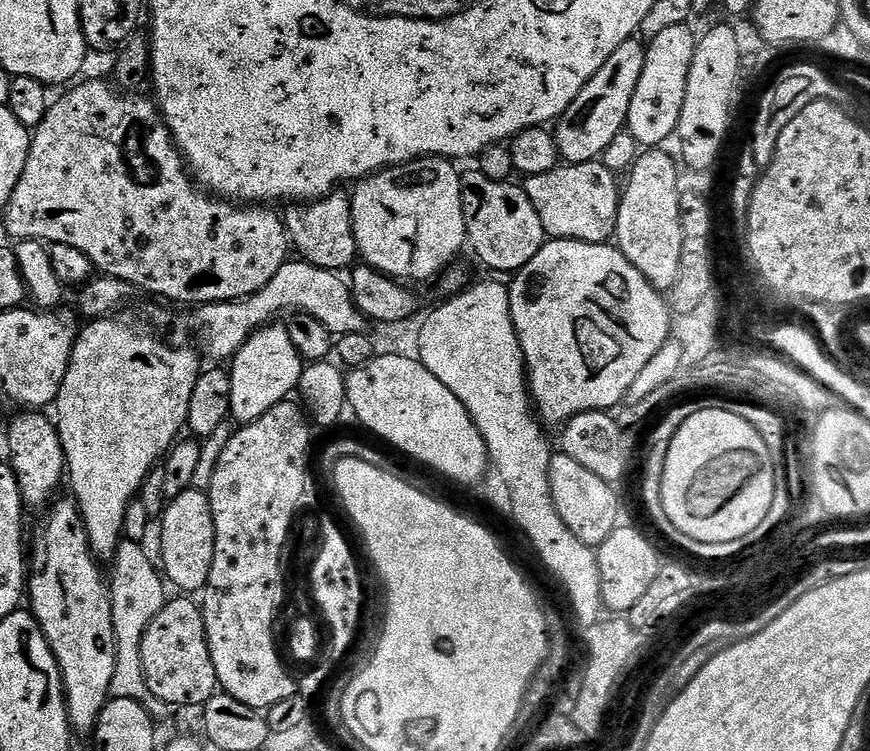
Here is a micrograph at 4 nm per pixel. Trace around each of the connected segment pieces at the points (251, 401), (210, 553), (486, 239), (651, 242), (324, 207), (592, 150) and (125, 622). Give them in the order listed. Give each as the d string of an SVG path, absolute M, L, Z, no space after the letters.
M273 322L259 328L230 361L231 419L243 426L262 418L266 410L278 406L299 389L305 367L306 361L294 350L294 342L290 342L290 334L283 323Z
M193 486L182 494L171 497L167 501L160 524L160 556L163 575L167 583L181 588L181 593L199 593L208 584L210 566L214 562L214 554L218 550L216 531L214 530L214 514L210 510L207 491Z
M479 170L464 172L460 178L462 202L464 203L464 234L467 247L488 268L496 272L515 274L526 262L542 250L546 233L538 210L530 202L519 183L503 180L494 182Z
M663 147L641 151L641 156L632 164L628 185L623 185L618 206L618 222L614 237L615 247L635 266L658 290L670 290L680 276L680 255L682 254L682 226L680 225L680 172L676 169L677 157L664 152Z
M333 190L327 196L311 202L296 202L287 213L283 213L284 226L288 230L288 238L293 249L298 251L299 259L310 262L319 268L330 268L333 270L348 270L357 263L358 253L356 251L356 239L352 229L352 201L347 191Z
M633 38L622 42L622 46L618 46L618 50L610 54L610 58L606 58L606 66L602 66L602 70L598 70L598 74L594 74L594 78L590 78L586 86L582 86L578 98L574 98L574 102L570 102L560 119L555 121L554 135L563 163L585 164L591 160L599 161L603 157L600 155L619 138L620 132L622 136L630 114L630 98L634 98L634 86L638 86L638 78L642 78L642 66L646 66L646 48L638 41L639 39Z
M121 539L116 553L111 556L112 576L110 572L110 591L112 593L112 621L114 622L114 638L116 639L116 661L114 662L114 678L110 681L110 693L118 698L134 698L134 702L143 704L145 700L153 700L150 686L146 686L146 674L142 670L142 638L146 634L146 626L154 622L158 610L166 603L164 588L166 580L158 567L157 561L148 557L145 545L139 540Z

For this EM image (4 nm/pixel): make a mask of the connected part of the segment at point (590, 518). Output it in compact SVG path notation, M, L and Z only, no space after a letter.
M556 454L549 459L548 473L550 474L550 494L554 498L554 506L566 522L566 526L583 544L598 546L610 538L617 528L620 516L620 500L616 497L617 489L607 484L598 474L590 474L586 466L574 462L574 458Z

